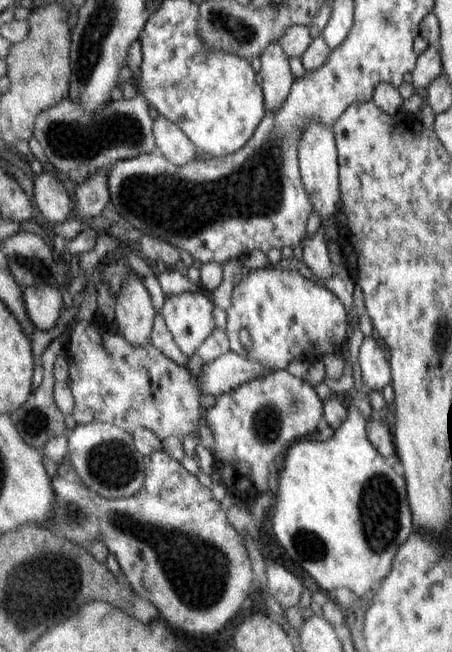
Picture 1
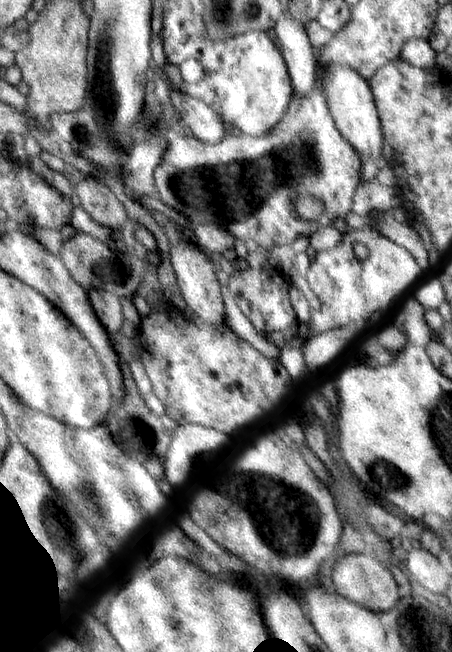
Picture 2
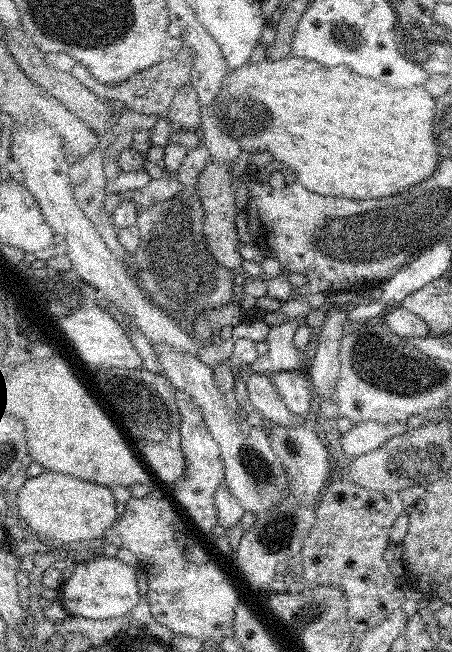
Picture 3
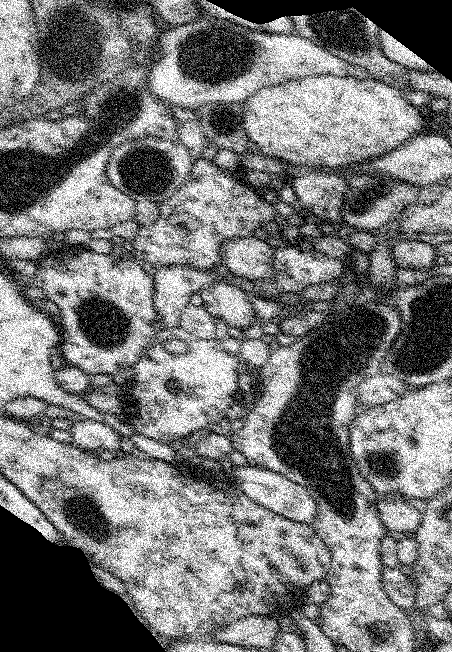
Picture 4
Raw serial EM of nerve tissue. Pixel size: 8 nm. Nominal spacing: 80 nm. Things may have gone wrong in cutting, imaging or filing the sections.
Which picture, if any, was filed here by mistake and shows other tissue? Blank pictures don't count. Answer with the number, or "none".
3

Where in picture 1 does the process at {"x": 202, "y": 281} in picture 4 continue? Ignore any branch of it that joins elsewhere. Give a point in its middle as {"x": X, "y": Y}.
{"x": 230, "y": 371}

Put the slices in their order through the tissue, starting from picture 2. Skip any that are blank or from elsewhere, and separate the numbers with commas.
2, 1, 4

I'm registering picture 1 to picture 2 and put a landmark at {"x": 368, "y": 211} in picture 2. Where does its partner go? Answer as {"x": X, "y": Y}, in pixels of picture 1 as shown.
{"x": 310, "y": 248}

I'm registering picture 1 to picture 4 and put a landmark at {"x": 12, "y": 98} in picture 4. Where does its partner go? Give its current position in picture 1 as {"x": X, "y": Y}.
{"x": 124, "y": 614}

